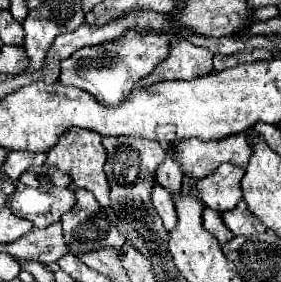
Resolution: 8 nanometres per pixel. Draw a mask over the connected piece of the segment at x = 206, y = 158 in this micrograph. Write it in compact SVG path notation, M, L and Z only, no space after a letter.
M241 133L227 139L219 139L215 143L199 143L197 139L175 143L173 157L181 163L183 175L191 179L201 179L211 175L221 163L245 167L247 159L251 157L251 149L247 137Z

